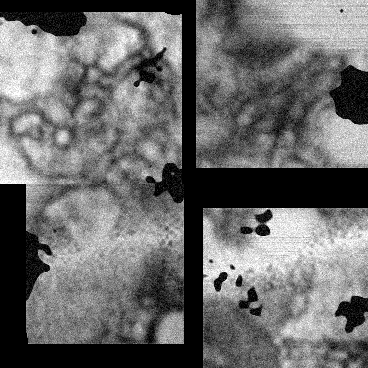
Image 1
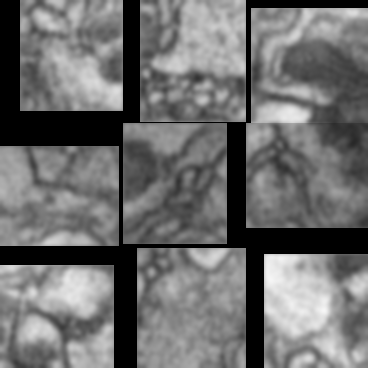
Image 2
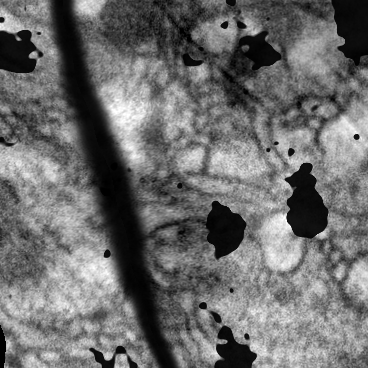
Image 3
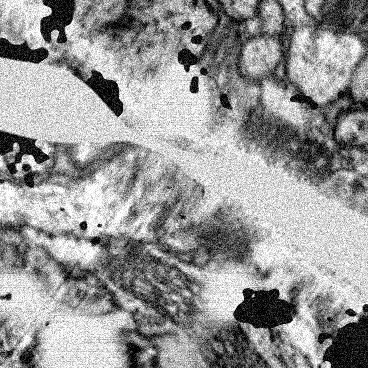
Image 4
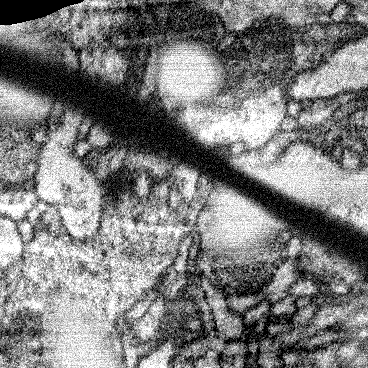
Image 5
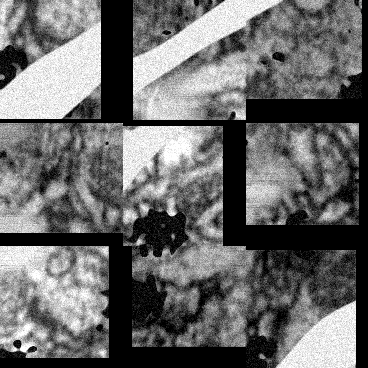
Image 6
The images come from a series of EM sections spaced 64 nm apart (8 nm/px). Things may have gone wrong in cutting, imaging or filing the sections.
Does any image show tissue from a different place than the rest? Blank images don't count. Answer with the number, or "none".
4

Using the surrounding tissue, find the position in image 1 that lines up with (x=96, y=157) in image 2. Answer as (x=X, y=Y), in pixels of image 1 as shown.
(x=88, y=149)

